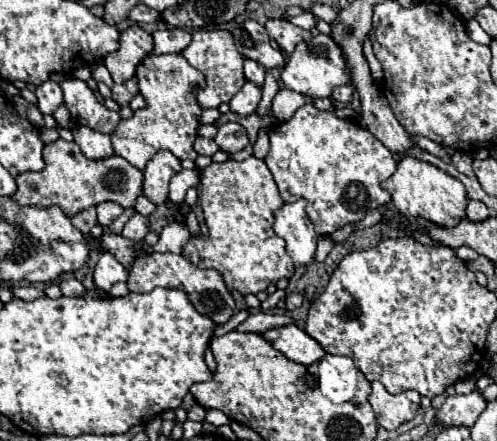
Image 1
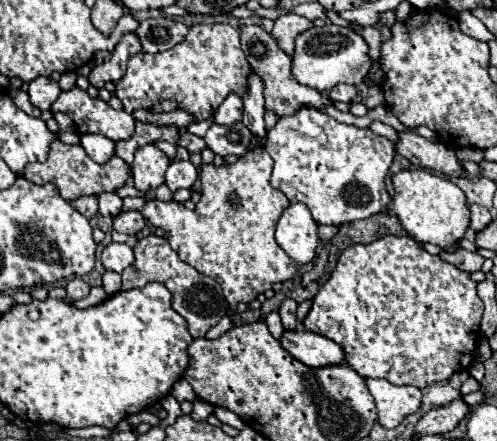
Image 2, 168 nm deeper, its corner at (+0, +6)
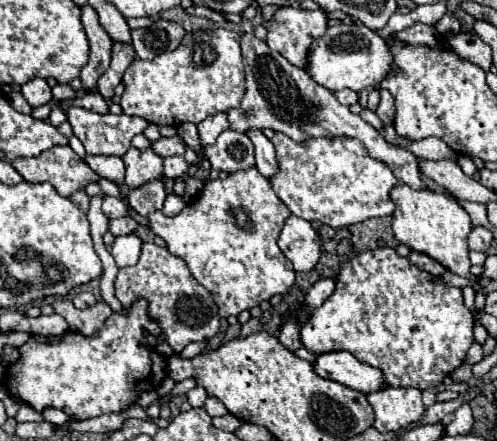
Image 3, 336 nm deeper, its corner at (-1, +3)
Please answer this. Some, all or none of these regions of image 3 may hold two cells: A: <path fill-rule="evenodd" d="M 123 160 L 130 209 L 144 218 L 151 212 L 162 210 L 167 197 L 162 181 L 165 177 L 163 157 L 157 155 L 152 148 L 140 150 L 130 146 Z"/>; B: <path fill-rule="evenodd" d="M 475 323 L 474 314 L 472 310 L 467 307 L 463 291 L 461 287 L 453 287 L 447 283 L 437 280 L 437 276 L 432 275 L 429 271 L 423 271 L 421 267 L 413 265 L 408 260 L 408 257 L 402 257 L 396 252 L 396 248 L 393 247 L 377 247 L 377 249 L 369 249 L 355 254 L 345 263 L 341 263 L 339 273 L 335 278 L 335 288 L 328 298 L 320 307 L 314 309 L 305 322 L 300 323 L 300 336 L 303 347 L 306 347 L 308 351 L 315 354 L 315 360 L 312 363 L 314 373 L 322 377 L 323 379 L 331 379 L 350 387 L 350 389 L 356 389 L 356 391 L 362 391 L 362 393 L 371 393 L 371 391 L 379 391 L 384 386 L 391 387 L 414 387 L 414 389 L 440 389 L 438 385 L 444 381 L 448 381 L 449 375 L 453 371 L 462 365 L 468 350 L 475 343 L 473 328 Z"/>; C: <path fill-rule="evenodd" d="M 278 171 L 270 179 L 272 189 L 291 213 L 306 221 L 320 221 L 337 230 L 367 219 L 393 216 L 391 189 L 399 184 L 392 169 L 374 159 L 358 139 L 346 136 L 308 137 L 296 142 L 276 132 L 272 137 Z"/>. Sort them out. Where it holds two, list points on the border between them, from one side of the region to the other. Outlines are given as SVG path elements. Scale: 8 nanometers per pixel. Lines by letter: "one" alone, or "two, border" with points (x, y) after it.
A: two, border (161, 180), (159, 178), (150, 180), (127, 190)
B: two, border (315, 354), (328, 350), (347, 350), (367, 365), (374, 366), (381, 373), (385, 385)
C: one

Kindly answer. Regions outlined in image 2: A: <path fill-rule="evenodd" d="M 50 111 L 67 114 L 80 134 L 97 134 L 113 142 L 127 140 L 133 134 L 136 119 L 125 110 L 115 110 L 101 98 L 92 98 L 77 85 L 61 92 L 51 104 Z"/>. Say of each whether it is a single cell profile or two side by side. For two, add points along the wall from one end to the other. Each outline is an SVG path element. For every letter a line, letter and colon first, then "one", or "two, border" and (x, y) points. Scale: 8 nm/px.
A: one

